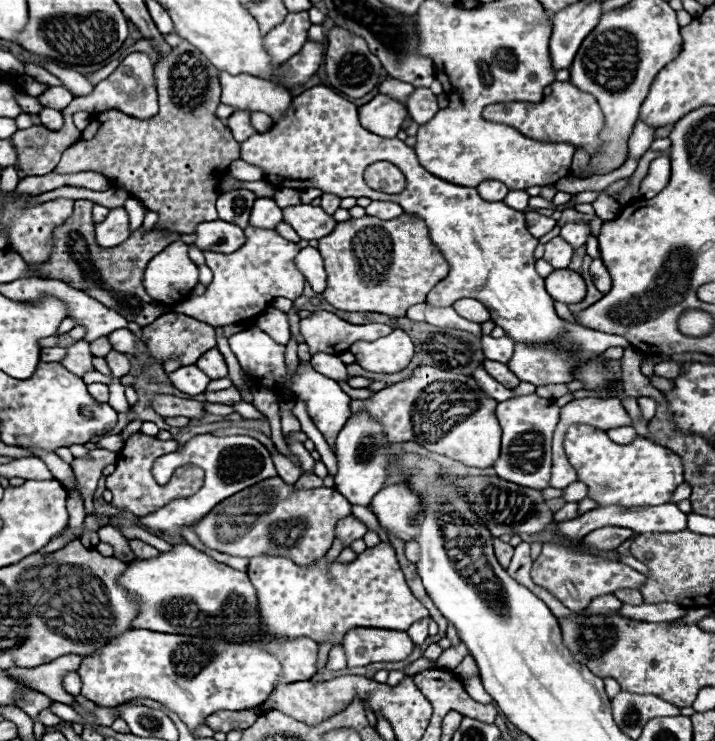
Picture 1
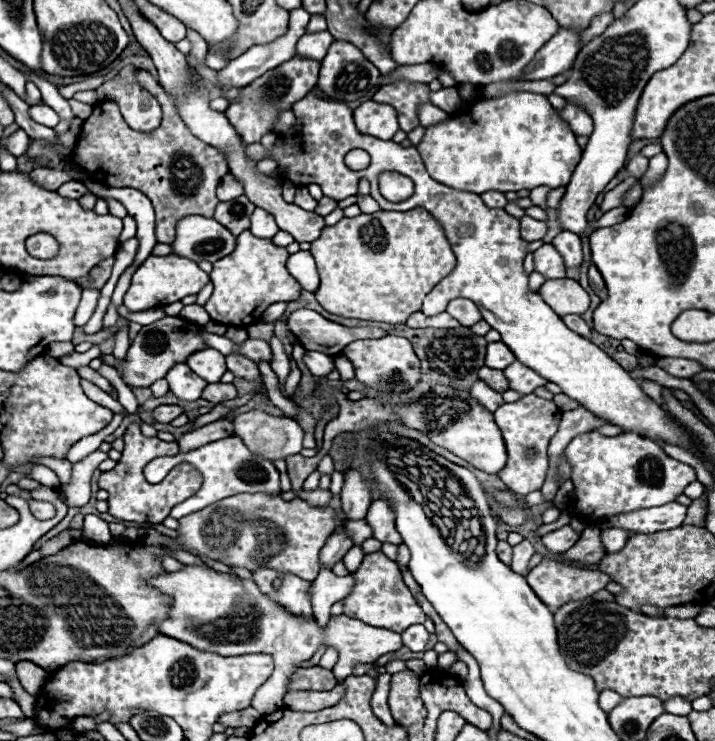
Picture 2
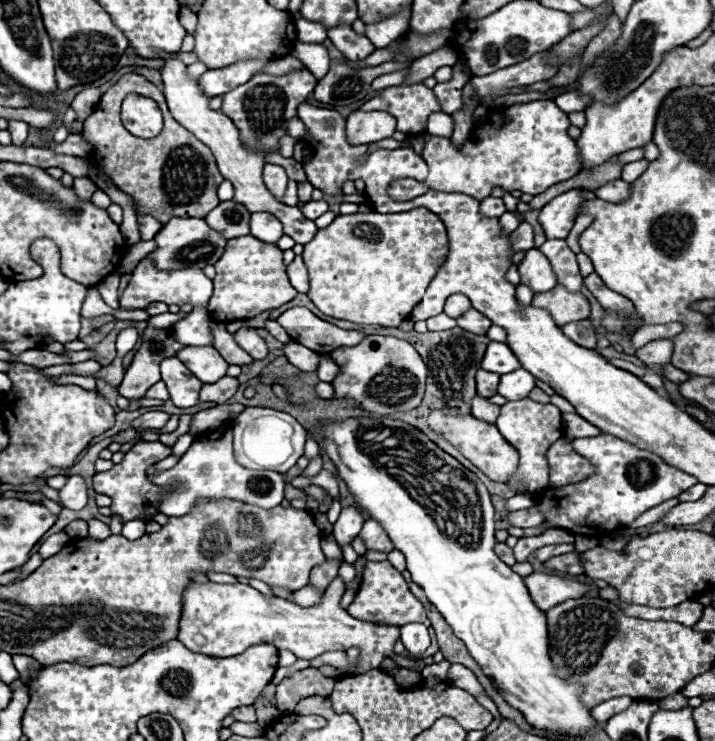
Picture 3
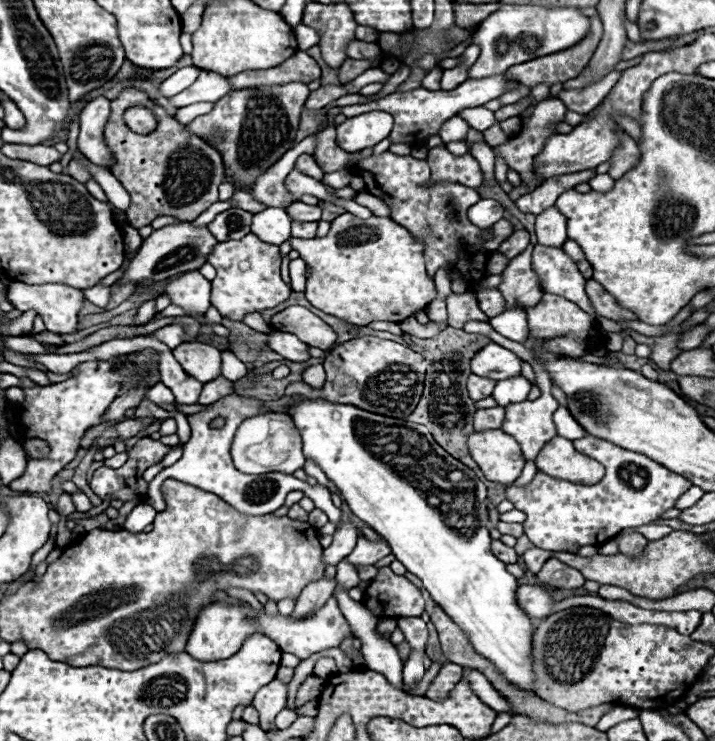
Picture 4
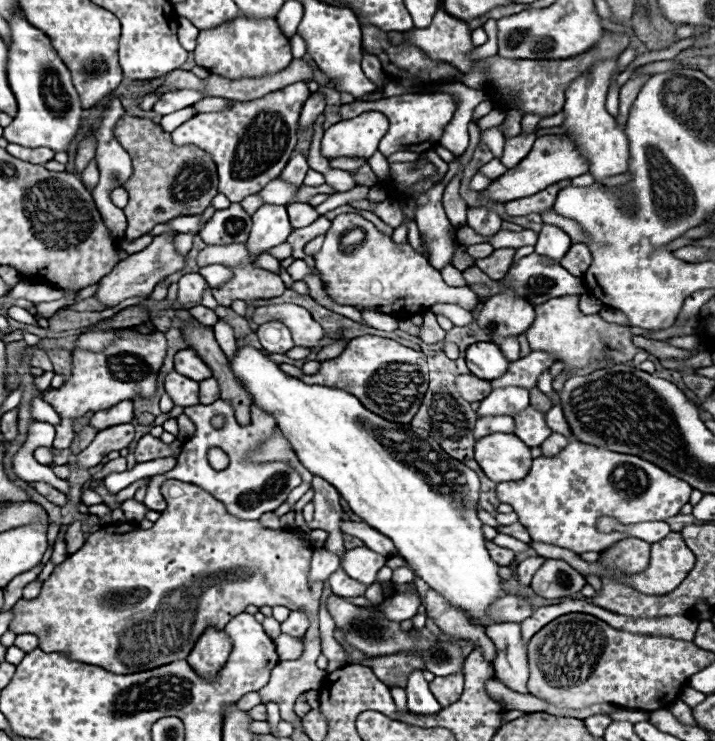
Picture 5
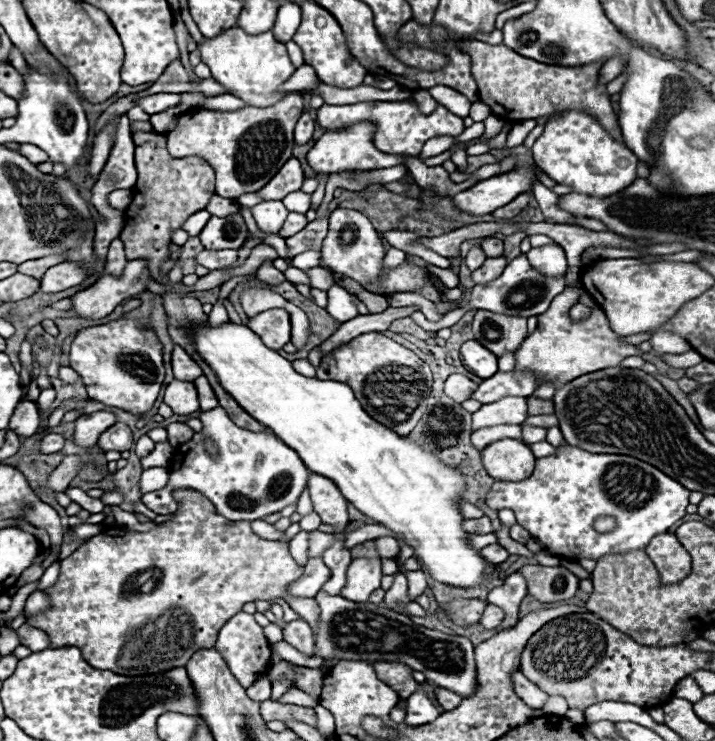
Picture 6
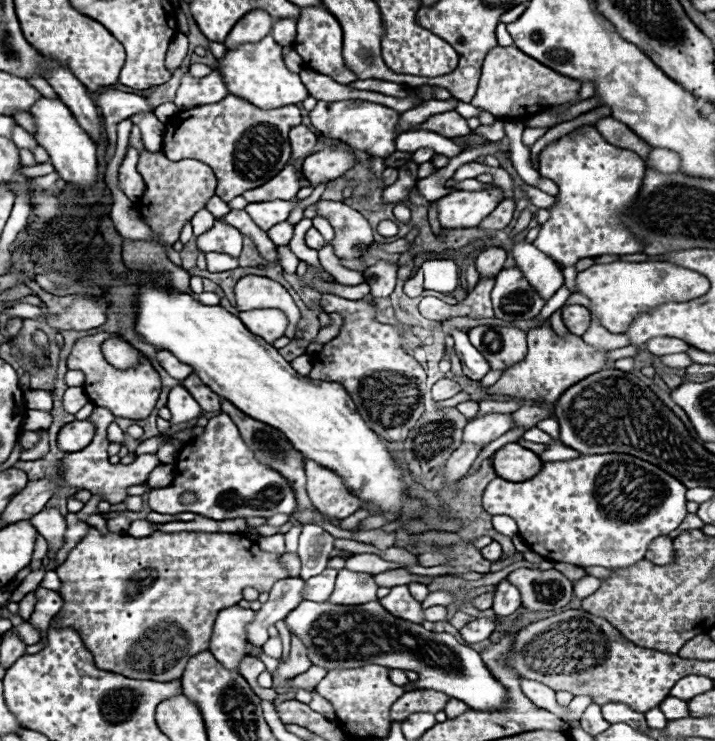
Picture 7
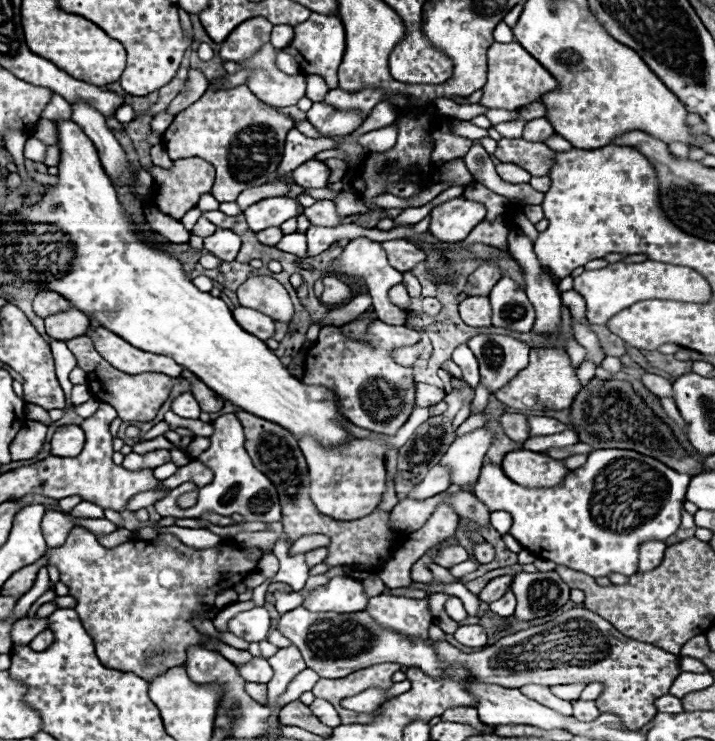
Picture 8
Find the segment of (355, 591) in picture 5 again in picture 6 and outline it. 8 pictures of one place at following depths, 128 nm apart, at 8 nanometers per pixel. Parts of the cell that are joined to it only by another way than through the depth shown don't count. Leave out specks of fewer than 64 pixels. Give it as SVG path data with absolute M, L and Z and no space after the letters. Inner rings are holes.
M312 472L308 478L308 492L316 514L324 524L336 526L334 534L340 536L348 522L348 502L346 498L342 498L338 486L330 482L330 478L322 478ZM338 540L324 552L324 564L330 568L330 578L324 582L322 592L330 594L330 596L340 594L342 586L346 584L346 568L352 562L350 550L346 550L342 544L344 544L344 540Z

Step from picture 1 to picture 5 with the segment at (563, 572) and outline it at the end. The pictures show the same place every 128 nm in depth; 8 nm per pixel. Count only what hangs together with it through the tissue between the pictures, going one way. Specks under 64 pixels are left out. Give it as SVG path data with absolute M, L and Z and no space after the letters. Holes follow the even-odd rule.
M502 596L488 606L488 618L492 622L522 622L534 612L534 608L518 596Z

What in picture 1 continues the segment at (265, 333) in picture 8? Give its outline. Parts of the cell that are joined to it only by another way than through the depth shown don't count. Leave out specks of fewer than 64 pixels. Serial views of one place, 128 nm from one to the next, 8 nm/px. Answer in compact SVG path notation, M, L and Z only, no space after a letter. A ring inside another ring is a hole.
M318 352L312 356L310 360L312 368L318 370L320 374L332 378L332 380L348 380L348 374L346 374L346 364L338 358L338 356L332 356L332 354L324 354L324 352Z

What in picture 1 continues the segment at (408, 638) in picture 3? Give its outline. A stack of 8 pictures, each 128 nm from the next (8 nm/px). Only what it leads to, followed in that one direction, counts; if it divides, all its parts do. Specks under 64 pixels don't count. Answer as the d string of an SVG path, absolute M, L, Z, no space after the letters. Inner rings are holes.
M424 618L424 620L420 620L420 622L414 622L412 626L410 626L410 638L412 638L412 642L416 644L416 646L422 646L424 644L424 640L428 638L428 622L430 622L430 618Z

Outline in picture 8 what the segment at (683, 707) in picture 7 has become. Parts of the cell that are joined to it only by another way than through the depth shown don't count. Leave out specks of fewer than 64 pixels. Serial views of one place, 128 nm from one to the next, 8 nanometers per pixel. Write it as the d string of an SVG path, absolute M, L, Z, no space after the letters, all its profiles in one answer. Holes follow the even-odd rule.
M664 694L660 698L654 700L654 706L658 708L658 712L670 712L670 714L676 714L676 712L682 712L682 702L680 698L672 696L672 694Z

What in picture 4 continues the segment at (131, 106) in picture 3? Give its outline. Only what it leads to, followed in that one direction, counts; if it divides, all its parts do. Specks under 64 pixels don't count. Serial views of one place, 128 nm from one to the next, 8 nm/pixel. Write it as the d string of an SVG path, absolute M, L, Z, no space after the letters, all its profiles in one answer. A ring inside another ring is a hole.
M140 106L126 110L124 118L126 118L126 124L138 134L148 134L156 128L156 118L152 116L152 112L146 108L140 108Z

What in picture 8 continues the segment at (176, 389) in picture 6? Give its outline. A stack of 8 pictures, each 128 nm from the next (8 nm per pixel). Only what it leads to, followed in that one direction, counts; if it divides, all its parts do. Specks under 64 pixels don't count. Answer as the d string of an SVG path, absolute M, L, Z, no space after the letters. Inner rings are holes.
M184 392L184 394L180 394L174 402L172 402L172 412L176 412L178 416L182 416L182 418L190 418L190 420L198 420L198 416L200 416L200 406L198 406L198 402L194 400L194 396L190 394L190 392Z

